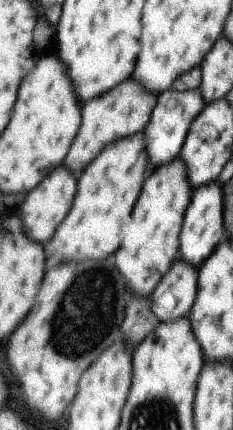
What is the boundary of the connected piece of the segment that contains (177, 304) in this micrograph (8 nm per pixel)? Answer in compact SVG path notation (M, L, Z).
M182 257L157 285L151 299L153 312L161 323L190 316L199 294L199 269Z

